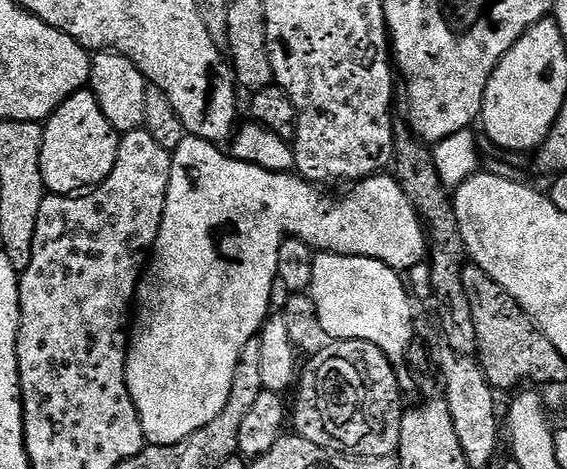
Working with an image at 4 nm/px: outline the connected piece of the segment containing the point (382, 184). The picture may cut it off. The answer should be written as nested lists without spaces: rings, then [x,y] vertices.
[[[187,136],[171,153],[171,174],[169,175],[169,191],[163,212],[163,222],[155,240],[155,248],[149,254],[149,264],[143,270],[139,279],[139,288],[135,290],[133,302],[133,324],[129,330],[129,344],[127,347],[127,386],[131,392],[133,403],[139,412],[141,427],[147,445],[172,445],[181,443],[189,435],[201,431],[229,403],[229,393],[233,391],[233,379],[237,371],[237,363],[250,341],[256,340],[257,334],[262,330],[264,321],[272,312],[271,292],[273,283],[279,275],[277,255],[281,251],[281,243],[288,237],[296,237],[316,251],[340,253],[346,257],[368,257],[374,261],[385,263],[390,269],[404,271],[411,269],[419,260],[426,258],[429,253],[429,237],[419,220],[417,211],[409,203],[405,191],[401,191],[399,182],[391,175],[376,175],[365,177],[362,181],[352,184],[351,189],[338,201],[327,193],[322,193],[318,184],[305,180],[294,172],[274,173],[265,171],[247,161],[239,161],[231,156],[230,152],[223,153],[214,141],[206,141],[200,137]]]

